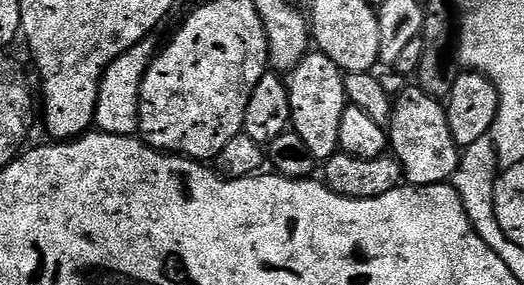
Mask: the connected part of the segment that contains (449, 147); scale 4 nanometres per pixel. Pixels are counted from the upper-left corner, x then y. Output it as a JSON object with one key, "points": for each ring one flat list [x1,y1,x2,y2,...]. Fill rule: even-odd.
{"points":[[408,85,395,96,392,121,386,128,390,151,403,171,403,178,414,187,448,183,460,167,462,148,450,133,448,112,439,99,430,97,419,86]]}

